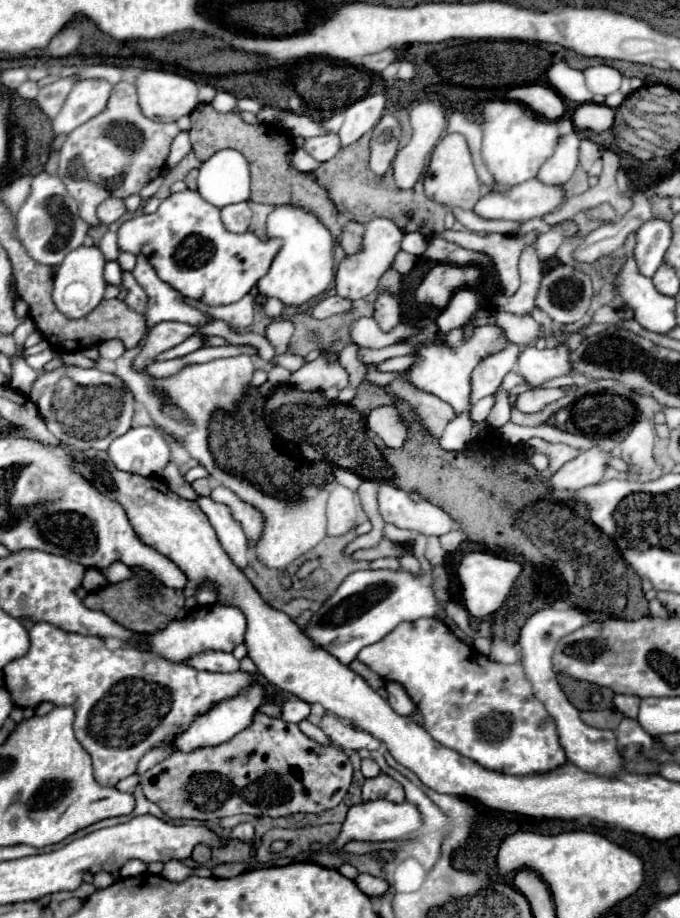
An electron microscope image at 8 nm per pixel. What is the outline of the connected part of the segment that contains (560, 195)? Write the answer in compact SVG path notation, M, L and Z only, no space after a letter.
M532 178L516 188L506 192L486 194L474 208L482 218L506 218L526 222L530 218L540 218L556 210L566 200L566 188L556 184L544 184L538 178Z

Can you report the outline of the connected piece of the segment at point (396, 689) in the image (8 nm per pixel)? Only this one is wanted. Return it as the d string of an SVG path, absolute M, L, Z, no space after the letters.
M386 682L386 692L388 692L388 702L390 702L390 706L396 714L400 714L400 716L410 716L412 714L414 704L400 684Z

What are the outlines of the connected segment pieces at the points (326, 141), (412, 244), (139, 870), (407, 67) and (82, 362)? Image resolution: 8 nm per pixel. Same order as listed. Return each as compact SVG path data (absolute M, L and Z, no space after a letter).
M336 134L306 138L306 142L304 142L304 152L308 152L318 162L330 160L338 150L340 150L340 140Z
M410 232L410 234L404 234L404 240L402 240L402 250L408 252L408 254L414 254L414 256L422 256L428 248L428 238L426 236L420 236L420 232Z
M128 860L126 864L124 864L124 878L130 878L130 876L140 876L140 874L144 874L146 872L146 864L144 862L140 862L140 860Z
M400 59L396 62L392 62L398 66L398 72L396 72L396 78L394 80L410 80L414 77L414 65L407 60Z
M64 352L62 356L64 356L64 364L76 364L82 368L94 368L96 366L96 360L90 360L80 352Z

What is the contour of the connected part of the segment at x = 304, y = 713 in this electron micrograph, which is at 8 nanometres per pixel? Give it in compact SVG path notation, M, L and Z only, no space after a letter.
M288 700L282 704L282 720L286 722L302 722L310 716L310 704L304 700Z

